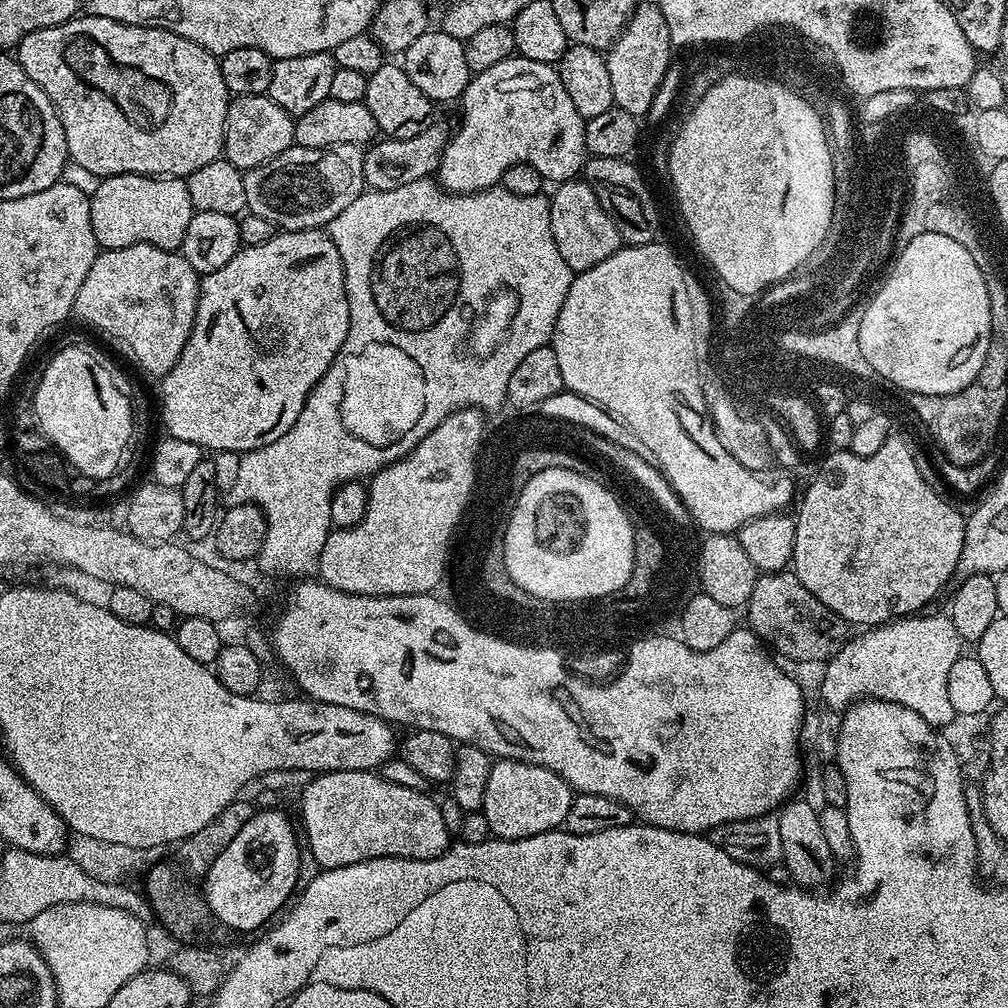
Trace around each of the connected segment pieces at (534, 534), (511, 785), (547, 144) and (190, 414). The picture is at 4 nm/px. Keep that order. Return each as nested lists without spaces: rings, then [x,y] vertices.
[[[554,468],[545,476],[536,476],[535,482],[527,483],[527,493],[516,505],[516,520],[511,523],[510,566],[514,578],[520,580],[523,588],[533,588],[540,596],[593,596],[622,586],[635,556],[632,521],[620,501],[611,487],[574,474],[574,470]]]
[[[497,759],[490,770],[490,779],[486,782],[486,798],[482,811],[493,837],[502,840],[521,840],[534,834],[557,831],[564,823],[566,810],[570,810],[573,795],[572,787],[546,766],[527,764],[521,760]]]
[[[514,54],[490,66],[490,70],[475,73],[460,97],[458,107],[461,112],[460,125],[456,132],[454,128],[454,135],[445,146],[438,169],[438,183],[445,192],[463,194],[495,188],[504,171],[515,164],[534,166],[534,170],[538,170],[538,174],[548,182],[563,182],[581,175],[586,163],[586,121],[580,117],[578,110],[574,110],[574,102],[570,102],[566,86],[562,86],[559,71],[553,65],[534,62],[530,58]]]
[[[307,228],[297,232],[277,231],[262,246],[241,247],[222,270],[207,273],[200,282],[200,297],[194,314],[194,326],[190,330],[190,338],[178,358],[174,362],[174,370],[170,370],[159,381],[160,384],[160,416],[164,419],[164,432],[174,438],[182,438],[182,442],[194,442],[202,450],[209,448],[209,453],[236,451],[241,454],[253,452],[262,446],[270,446],[270,442],[278,442],[282,434],[298,422],[298,414],[302,414],[302,406],[306,406],[308,395],[314,390],[321,378],[330,370],[334,358],[342,350],[342,342],[346,342],[346,334],[350,330],[350,306],[346,298],[346,282],[342,270],[342,258],[338,254],[338,246],[328,237],[327,231],[319,228]]]

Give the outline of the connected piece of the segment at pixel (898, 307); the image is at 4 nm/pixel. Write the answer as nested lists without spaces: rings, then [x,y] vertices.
[[[918,234],[918,238],[910,240],[891,261],[890,271],[883,277],[883,284],[873,294],[872,300],[862,315],[861,329],[858,330],[858,344],[861,346],[862,358],[870,362],[880,380],[889,380],[896,388],[901,388],[904,394],[917,392],[918,394],[954,394],[966,386],[977,383],[982,362],[986,359],[987,346],[991,338],[990,294],[986,290],[984,274],[978,270],[978,263],[974,262],[966,246],[954,242],[954,238],[946,238],[946,234]]]

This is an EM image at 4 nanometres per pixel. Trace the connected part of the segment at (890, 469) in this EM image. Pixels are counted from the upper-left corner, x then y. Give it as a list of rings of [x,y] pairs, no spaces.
[[[893,434],[886,438],[886,443],[869,456],[859,456],[851,450],[832,450],[829,456],[820,464],[820,473],[808,484],[808,489],[799,497],[800,509],[794,512],[796,522],[796,541],[794,542],[794,554],[792,555],[791,567],[796,576],[810,590],[822,606],[829,608],[834,614],[847,622],[849,626],[864,624],[860,626],[877,626],[896,621],[903,617],[911,617],[919,613],[944,587],[948,584],[948,579],[957,575],[960,567],[960,555],[962,554],[962,542],[964,541],[964,525],[966,520],[960,516],[960,508],[957,505],[947,504],[934,489],[928,485],[926,477],[920,473],[920,464],[916,461],[916,456],[912,453],[912,448],[908,445],[908,440],[900,434]]]

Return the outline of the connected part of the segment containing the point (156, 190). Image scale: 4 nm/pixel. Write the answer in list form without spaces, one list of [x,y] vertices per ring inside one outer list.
[[[138,174],[105,176],[90,197],[90,222],[101,249],[135,244],[179,249],[186,238],[186,226],[190,226],[193,211],[190,190],[186,190],[180,178]]]

